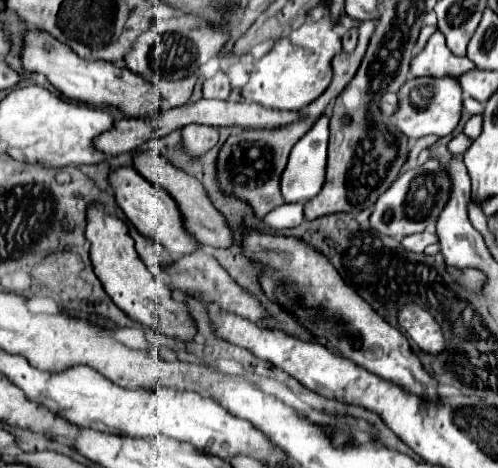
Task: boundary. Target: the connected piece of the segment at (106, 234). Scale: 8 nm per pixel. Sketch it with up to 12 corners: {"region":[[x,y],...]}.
{"region":[[87,208],[91,262],[135,322],[183,342],[197,334],[187,304],[137,256],[127,224]]}

